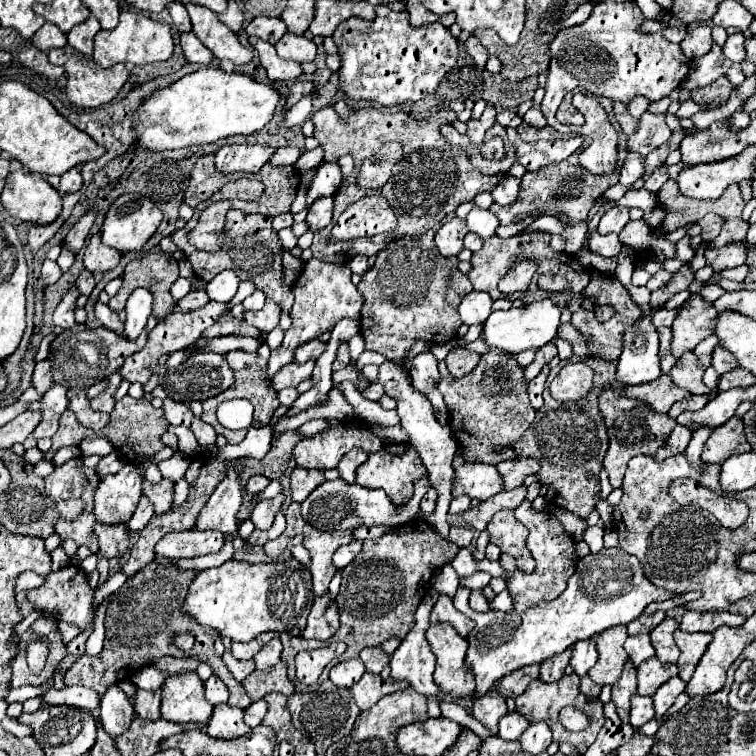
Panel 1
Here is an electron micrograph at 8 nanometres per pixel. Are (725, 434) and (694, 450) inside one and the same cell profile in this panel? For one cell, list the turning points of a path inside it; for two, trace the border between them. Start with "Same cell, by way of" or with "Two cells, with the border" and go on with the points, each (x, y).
Two cells, with the border (709, 464), (702, 459), (702, 451), (704, 448), (704, 442), (706, 442), (708, 440), (708, 437), (710, 437), (710, 435), (712, 434), (713, 428)

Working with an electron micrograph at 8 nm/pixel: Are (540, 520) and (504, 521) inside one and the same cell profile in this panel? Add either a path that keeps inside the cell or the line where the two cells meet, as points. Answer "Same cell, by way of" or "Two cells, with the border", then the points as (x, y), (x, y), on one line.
Two cells, with the border (513, 511), (514, 517), (528, 528), (527, 546), (535, 559), (535, 567), (530, 574), (518, 568)

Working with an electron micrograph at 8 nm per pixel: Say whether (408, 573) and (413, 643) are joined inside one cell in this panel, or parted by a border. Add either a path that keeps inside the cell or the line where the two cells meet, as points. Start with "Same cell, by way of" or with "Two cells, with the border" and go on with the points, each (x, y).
Two cells, with the border (403, 638), (414, 628), (415, 612), (419, 604), (426, 599), (426, 594), (431, 587)

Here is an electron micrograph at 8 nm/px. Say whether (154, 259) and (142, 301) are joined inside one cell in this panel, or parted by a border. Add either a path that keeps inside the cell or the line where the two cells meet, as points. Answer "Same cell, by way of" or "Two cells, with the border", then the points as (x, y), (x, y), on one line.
Two cells, with the border (125, 310), (126, 301), (128, 301), (132, 291), (145, 288), (153, 295), (152, 314)

